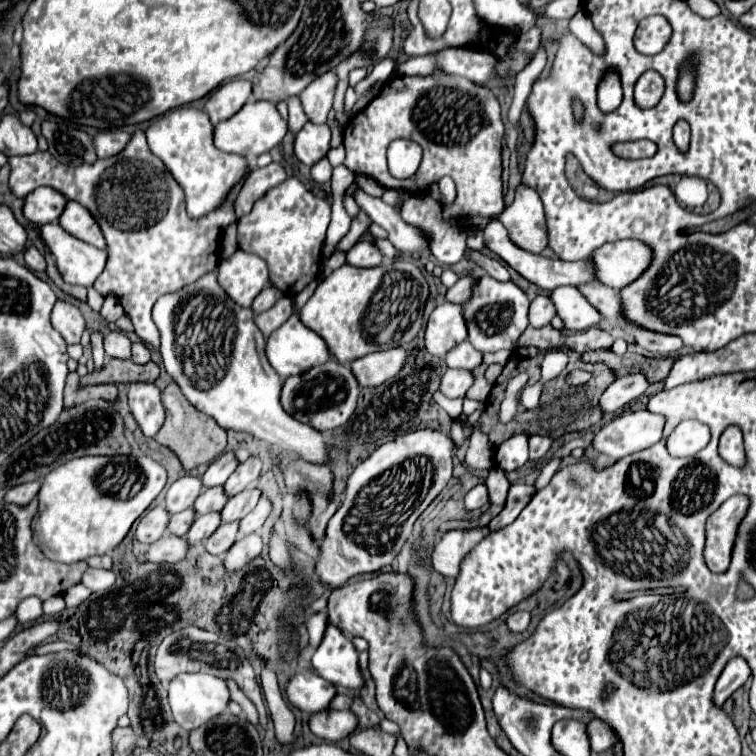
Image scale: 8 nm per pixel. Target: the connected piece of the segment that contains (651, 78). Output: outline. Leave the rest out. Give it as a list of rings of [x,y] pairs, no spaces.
[[[647,70],[635,84],[635,102],[641,108],[653,108],[663,96],[663,78],[655,70]]]

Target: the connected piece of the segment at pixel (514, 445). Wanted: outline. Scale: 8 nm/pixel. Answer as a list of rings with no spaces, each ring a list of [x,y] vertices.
[[[525,434],[511,436],[495,450],[495,462],[505,472],[513,472],[521,468],[527,460],[529,456],[527,456],[527,436]]]

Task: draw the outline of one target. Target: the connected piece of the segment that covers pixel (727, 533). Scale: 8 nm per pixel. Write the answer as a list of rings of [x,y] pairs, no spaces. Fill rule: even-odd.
[[[733,496],[725,500],[705,524],[705,564],[711,572],[725,572],[731,562],[731,542],[735,540],[735,526],[739,518],[743,518],[743,510],[747,510],[747,498]]]

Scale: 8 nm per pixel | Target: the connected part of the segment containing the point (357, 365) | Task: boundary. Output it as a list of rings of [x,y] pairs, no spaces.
[[[391,348],[383,352],[367,354],[351,364],[351,370],[359,382],[359,386],[379,386],[385,380],[393,378],[405,362],[405,348]]]

